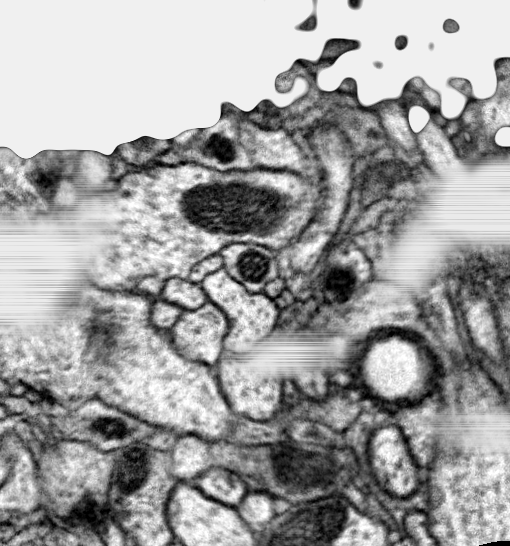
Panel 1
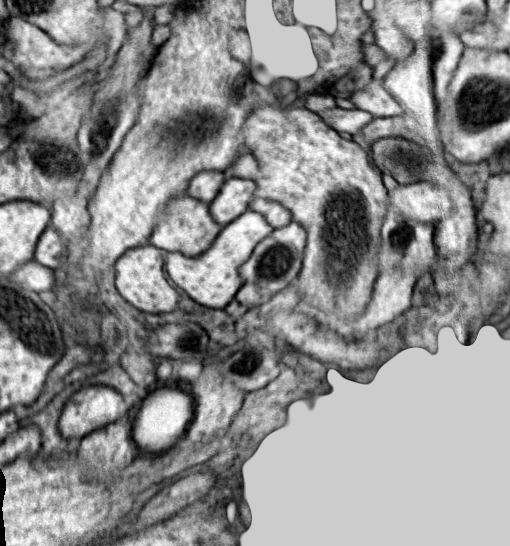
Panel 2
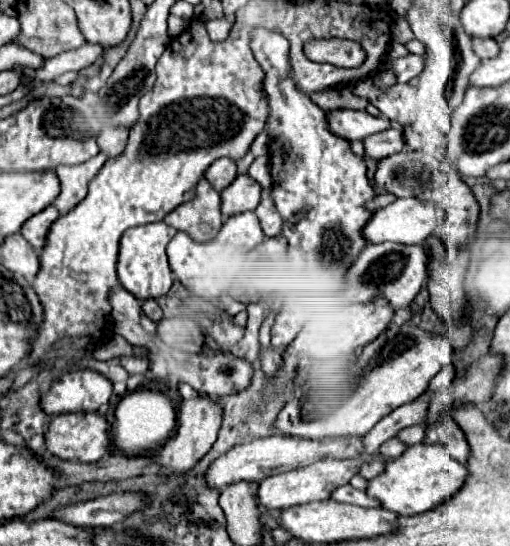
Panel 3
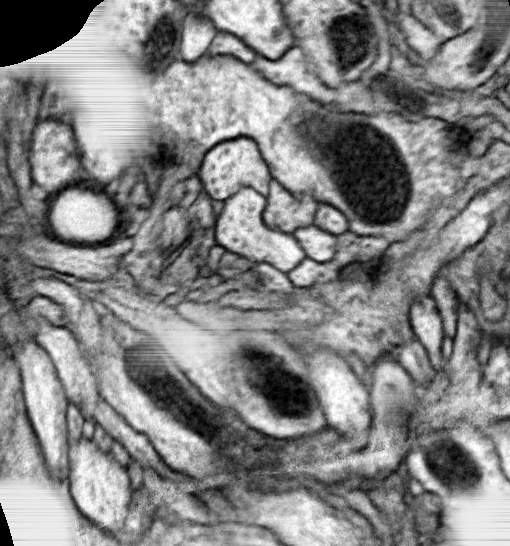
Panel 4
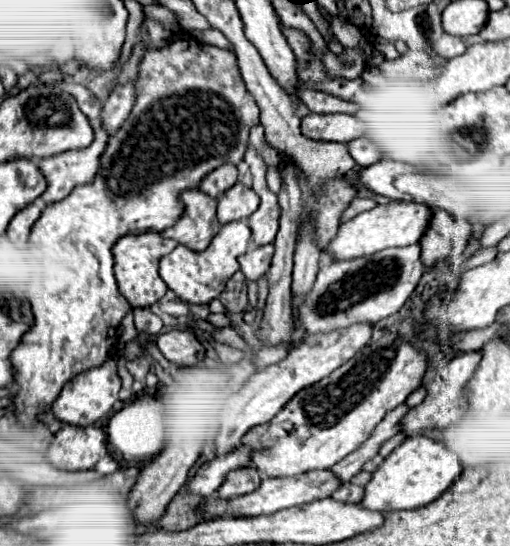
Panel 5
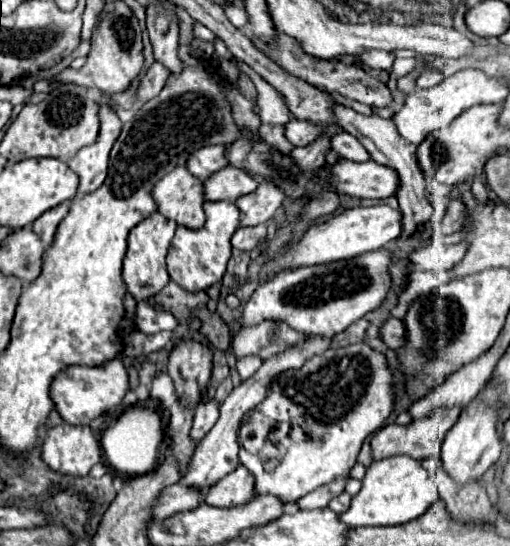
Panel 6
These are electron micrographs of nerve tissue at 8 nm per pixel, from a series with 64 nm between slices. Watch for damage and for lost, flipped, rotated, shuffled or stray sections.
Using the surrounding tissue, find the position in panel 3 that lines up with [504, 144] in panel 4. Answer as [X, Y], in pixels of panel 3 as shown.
[203, 2]

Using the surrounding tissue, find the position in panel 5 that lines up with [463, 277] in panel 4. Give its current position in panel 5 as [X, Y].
[317, 79]

